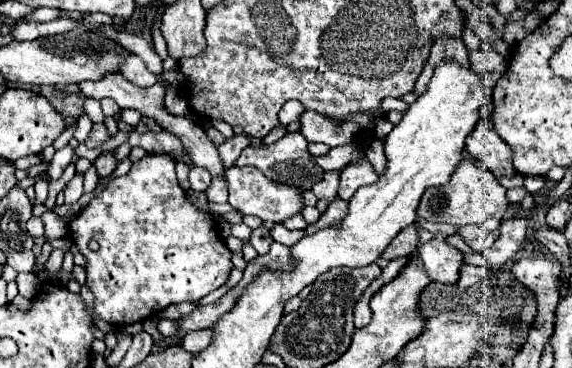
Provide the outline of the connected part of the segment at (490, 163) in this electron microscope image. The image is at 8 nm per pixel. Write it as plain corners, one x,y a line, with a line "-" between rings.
489,117
481,119
479,127
467,137
465,147
473,157
481,161
485,169
489,169
495,177
515,177
517,171
513,167
513,151
511,147
495,133

